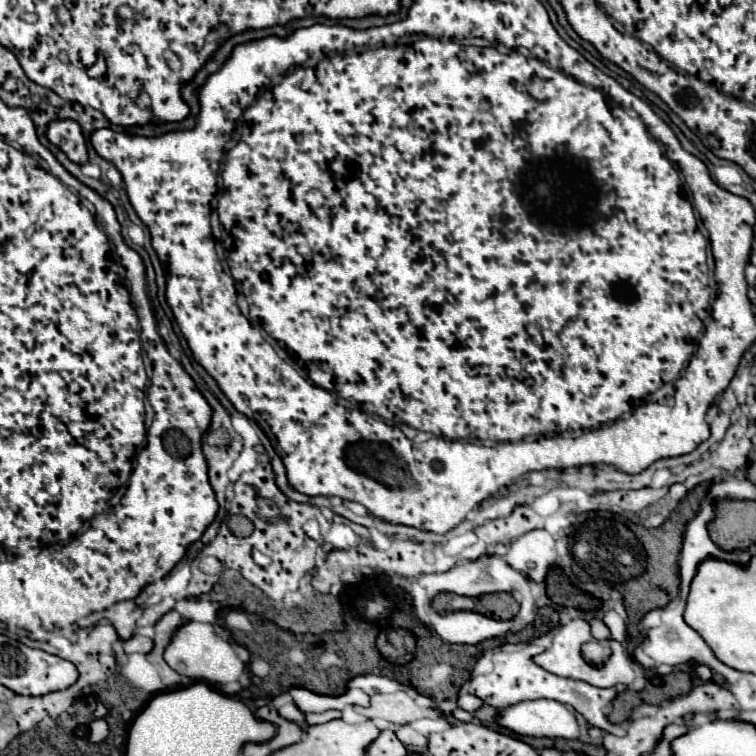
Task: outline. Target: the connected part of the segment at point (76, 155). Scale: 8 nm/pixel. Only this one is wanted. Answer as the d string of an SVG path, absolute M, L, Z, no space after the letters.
M53 120L47 126L47 138L51 144L59 146L67 158L75 164L87 162L87 144L81 126L73 120Z

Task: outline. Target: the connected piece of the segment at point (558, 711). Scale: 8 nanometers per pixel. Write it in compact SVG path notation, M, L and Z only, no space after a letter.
M525 700L501 710L499 724L521 736L579 738L579 724L573 710L555 700Z

